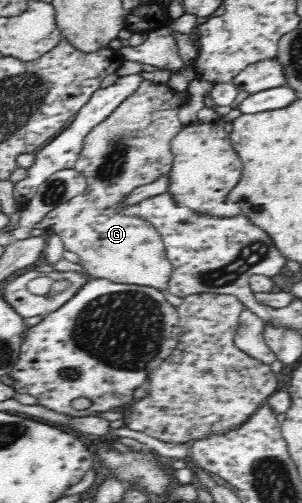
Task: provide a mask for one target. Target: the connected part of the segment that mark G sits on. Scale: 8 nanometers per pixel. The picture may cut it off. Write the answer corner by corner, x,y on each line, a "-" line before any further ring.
142,79
139,87
117,108
113,110
113,113
105,118
105,121
98,123
85,137
83,141
83,150
81,151
79,160
75,163
75,171
81,173
85,180
87,181
87,190
77,197
70,199
67,203
59,205
59,207
50,211
50,213
36,226
36,229
44,230
46,233
57,233
62,237
63,243
65,244
65,249
67,251
73,251
79,256
79,264
82,265
83,269
87,271
87,274
92,278
97,279
107,279
109,281
114,281
115,283
123,283
128,285
143,285
145,287
153,287
159,289
160,291
167,294
168,291
168,281
171,277
172,265
168,260
166,254
166,247
164,246
162,237
159,231
155,228
155,225
147,222
147,219
136,215
135,213
126,213
127,207
129,205
125,204
125,199
129,196
135,189
141,188
142,186
148,185
159,179
162,175
167,175
171,172
172,164
174,161
174,154
172,153
171,141
183,131
184,124
179,120
179,109
187,102
187,98
182,92
177,92
171,88
168,84
155,82
153,80

